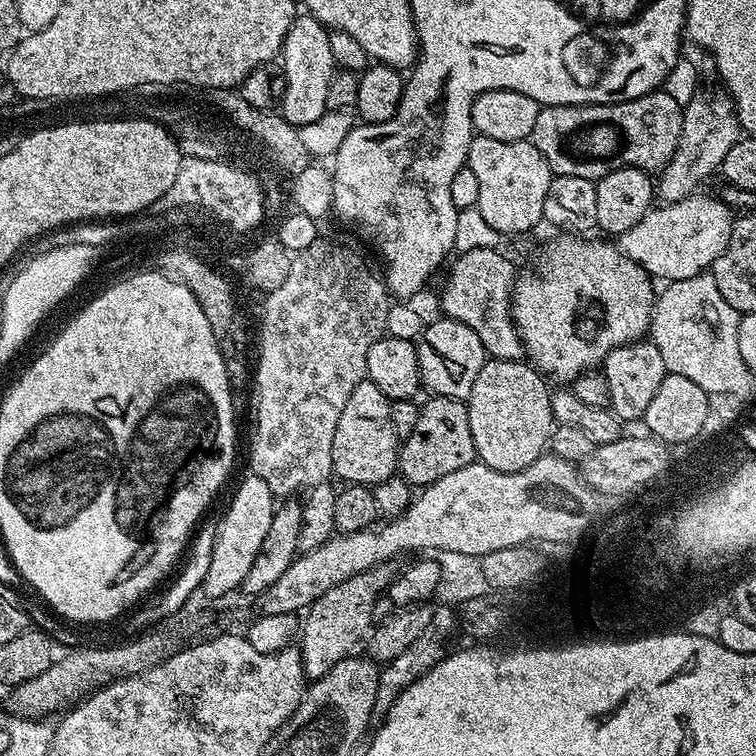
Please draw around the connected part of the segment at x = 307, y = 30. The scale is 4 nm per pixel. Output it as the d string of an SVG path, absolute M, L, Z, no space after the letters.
M307 14L297 15L284 39L282 67L286 78L286 94L281 98L278 112L285 125L301 126L317 122L328 111L326 94L338 67L330 50L329 29Z

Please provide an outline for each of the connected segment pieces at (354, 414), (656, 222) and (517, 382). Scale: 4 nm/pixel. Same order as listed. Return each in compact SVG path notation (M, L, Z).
M366 378L354 386L338 417L338 426L334 426L332 447L332 471L344 479L345 485L383 486L397 475L402 440L394 430L394 421L390 419L391 409L392 401L382 394L382 390L378 390L378 386L374 386L372 380Z
M693 194L673 204L661 203L651 210L630 230L618 237L618 247L626 258L638 262L657 281L685 280L707 273L712 263L726 250L732 228L738 216L733 205L723 199Z
M485 359L466 401L479 463L499 472L517 472L545 455L554 429L552 392L547 383L524 360Z

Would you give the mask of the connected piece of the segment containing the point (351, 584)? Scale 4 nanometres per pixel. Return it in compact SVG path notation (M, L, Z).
M388 561L362 574L354 575L353 578L339 583L338 586L331 587L311 605L300 632L304 672L309 679L325 676L334 665L353 653L355 649L353 647L360 638L362 640L365 637L373 623L373 606L383 597L398 574L394 566L391 561Z

